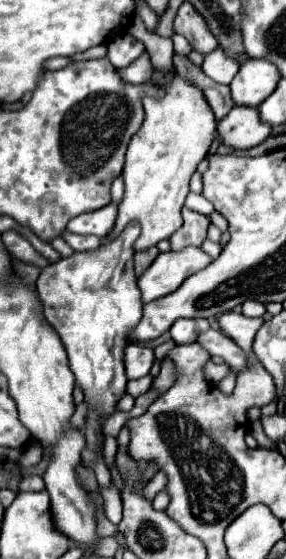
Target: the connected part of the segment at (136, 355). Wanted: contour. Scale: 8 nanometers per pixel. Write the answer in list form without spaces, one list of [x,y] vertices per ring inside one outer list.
[[[128,344],[126,346],[126,374],[128,380],[142,378],[150,372],[154,364],[154,350],[142,344]]]

